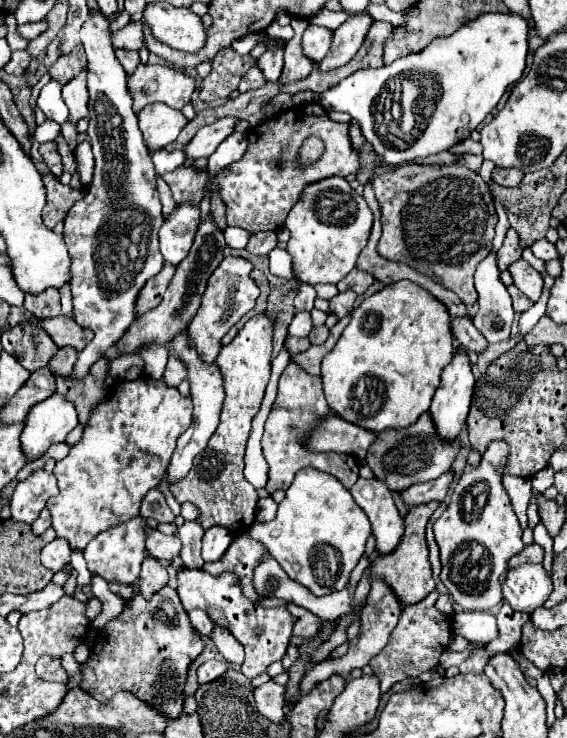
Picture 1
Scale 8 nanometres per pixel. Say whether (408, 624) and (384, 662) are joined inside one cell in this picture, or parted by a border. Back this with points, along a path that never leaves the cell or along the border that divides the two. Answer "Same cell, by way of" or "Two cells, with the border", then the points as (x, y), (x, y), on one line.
Same cell, by way of (394, 640)

